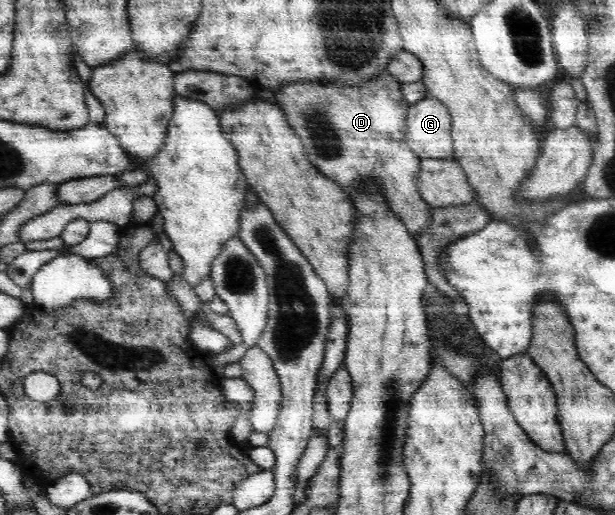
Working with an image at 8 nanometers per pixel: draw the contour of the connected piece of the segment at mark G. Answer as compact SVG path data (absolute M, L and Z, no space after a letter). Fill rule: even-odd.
M427 96L408 109L405 136L408 145L420 159L453 159L452 121L448 107Z

